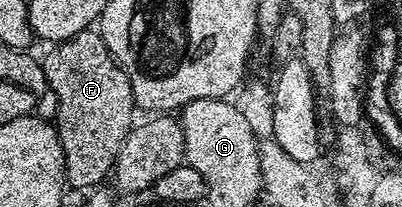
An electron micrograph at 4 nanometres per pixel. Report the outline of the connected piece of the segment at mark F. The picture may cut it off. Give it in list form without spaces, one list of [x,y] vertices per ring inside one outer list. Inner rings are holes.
[[[89,30],[86,32],[79,32],[74,34],[74,38],[69,40],[61,40],[48,52],[48,57],[43,57],[42,63],[44,65],[44,77],[48,79],[48,86],[54,90],[54,94],[58,94],[58,114],[54,121],[54,127],[57,134],[60,135],[60,145],[64,151],[64,179],[69,185],[72,184],[76,188],[88,188],[87,190],[95,189],[97,186],[103,185],[104,179],[109,179],[110,173],[116,167],[116,159],[122,150],[122,142],[127,138],[129,132],[134,127],[134,119],[132,120],[132,108],[134,109],[134,101],[132,98],[132,87],[128,81],[128,76],[120,69],[116,59],[110,54],[110,50],[106,46],[106,42],[99,34],[99,31]]]

